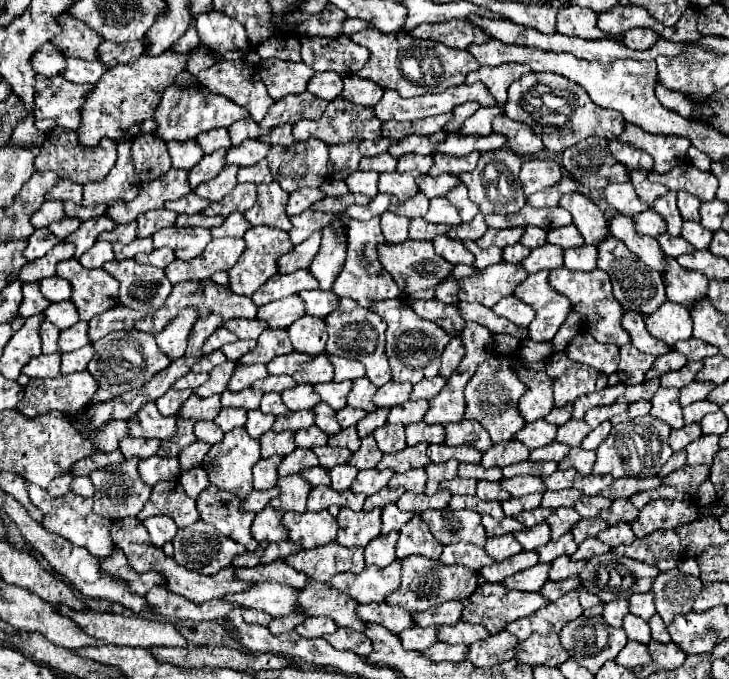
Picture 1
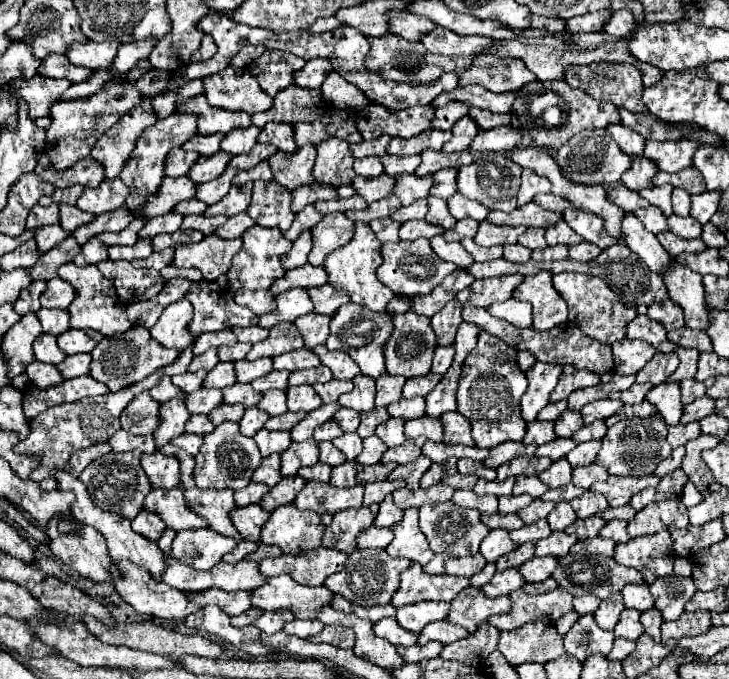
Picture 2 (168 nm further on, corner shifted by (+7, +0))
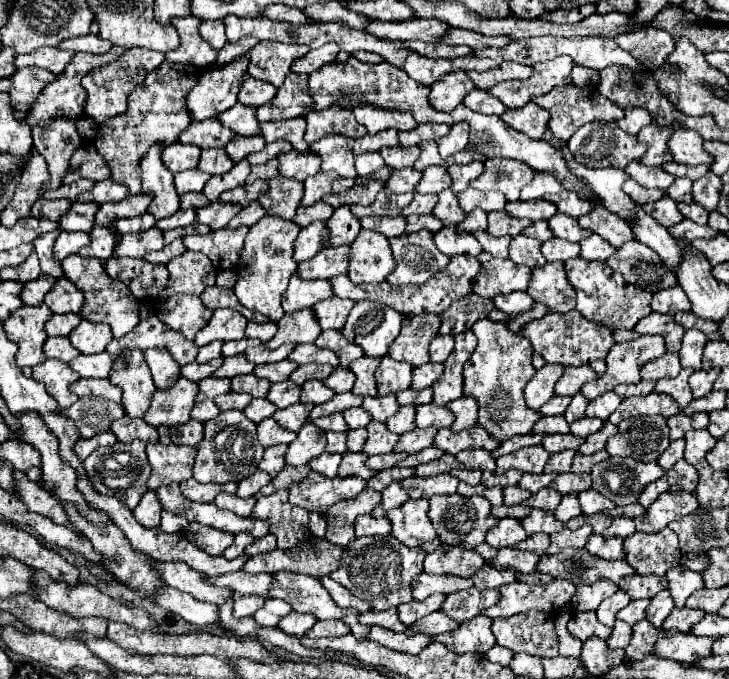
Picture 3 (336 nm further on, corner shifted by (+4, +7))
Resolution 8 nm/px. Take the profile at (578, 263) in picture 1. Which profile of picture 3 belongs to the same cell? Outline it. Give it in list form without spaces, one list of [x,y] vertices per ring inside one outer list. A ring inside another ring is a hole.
[[[592,234],[588,238],[584,238],[584,242],[580,242],[580,256],[584,260],[600,260],[604,262],[610,254],[616,252],[614,246],[610,246],[604,238],[600,238],[598,234]]]

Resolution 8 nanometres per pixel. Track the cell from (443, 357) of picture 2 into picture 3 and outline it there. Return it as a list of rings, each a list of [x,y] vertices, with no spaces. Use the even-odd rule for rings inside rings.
[[[436,336],[430,344],[430,362],[446,362],[450,352],[454,350],[454,338],[452,336]]]

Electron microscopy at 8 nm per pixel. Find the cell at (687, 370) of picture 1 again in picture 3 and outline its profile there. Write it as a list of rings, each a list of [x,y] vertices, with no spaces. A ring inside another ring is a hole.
[[[686,330],[684,338],[682,338],[682,348],[680,348],[680,364],[682,368],[692,368],[692,370],[700,370],[702,364],[702,350],[706,346],[708,338],[704,334],[700,334],[698,330]]]

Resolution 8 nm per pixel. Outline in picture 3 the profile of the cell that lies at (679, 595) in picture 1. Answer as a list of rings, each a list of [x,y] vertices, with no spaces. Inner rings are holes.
[[[674,566],[672,570],[666,572],[666,580],[668,580],[668,590],[676,602],[676,608],[682,608],[688,600],[688,596],[700,588],[704,588],[702,576],[698,572],[688,570],[686,566]]]

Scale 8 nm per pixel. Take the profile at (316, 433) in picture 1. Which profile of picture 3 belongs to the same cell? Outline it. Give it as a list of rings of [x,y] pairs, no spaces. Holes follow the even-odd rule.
[[[346,392],[346,394],[334,394],[334,398],[330,398],[328,402],[324,404],[318,404],[312,408],[310,412],[310,420],[316,420],[320,416],[330,416],[334,412],[344,412],[348,408],[354,408],[354,406],[360,406],[362,404],[362,398],[352,394],[352,392]]]

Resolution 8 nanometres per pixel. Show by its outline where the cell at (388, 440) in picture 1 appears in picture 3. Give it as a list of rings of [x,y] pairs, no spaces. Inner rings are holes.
[[[404,406],[400,408],[394,416],[390,416],[386,420],[386,426],[390,432],[394,434],[404,434],[404,432],[410,432],[416,428],[414,424],[414,414],[416,414],[416,408],[414,406]]]

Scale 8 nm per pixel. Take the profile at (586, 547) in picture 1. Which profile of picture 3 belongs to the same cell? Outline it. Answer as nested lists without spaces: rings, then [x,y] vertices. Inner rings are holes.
[[[590,536],[586,548],[596,554],[598,558],[604,560],[624,560],[624,550],[622,550],[622,540],[620,538],[602,538],[602,536]]]

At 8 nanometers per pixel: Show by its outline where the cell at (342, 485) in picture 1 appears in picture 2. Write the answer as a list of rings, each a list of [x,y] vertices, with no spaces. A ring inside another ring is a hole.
[[[345,461],[343,465],[333,467],[331,483],[333,483],[335,487],[353,487],[353,485],[359,485],[357,473],[359,473],[361,469],[363,469],[361,463],[357,463],[357,461]]]

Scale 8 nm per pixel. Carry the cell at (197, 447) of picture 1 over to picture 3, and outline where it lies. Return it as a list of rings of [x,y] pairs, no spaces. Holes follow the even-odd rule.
[[[190,420],[186,424],[180,424],[172,428],[172,442],[174,444],[186,444],[186,446],[198,446],[204,434],[204,424]]]

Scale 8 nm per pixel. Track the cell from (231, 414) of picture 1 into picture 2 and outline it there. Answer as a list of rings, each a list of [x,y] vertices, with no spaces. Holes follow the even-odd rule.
[[[219,405],[209,413],[209,419],[213,425],[221,425],[223,421],[241,421],[245,407],[243,405]]]

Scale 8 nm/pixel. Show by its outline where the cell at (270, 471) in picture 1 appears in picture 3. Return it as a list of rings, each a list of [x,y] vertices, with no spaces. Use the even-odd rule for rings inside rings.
[[[276,444],[276,446],[272,446],[272,448],[266,448],[264,458],[262,458],[262,462],[258,464],[258,468],[264,470],[264,472],[268,472],[268,474],[274,478],[274,476],[286,466],[286,464],[284,464],[284,454],[286,454],[286,446],[284,446],[284,444]]]

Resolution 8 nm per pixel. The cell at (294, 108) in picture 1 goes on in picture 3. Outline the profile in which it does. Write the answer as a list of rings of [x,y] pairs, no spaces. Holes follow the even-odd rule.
[[[288,74],[272,102],[256,108],[258,120],[288,120],[312,112],[312,98],[308,94],[308,76]]]

